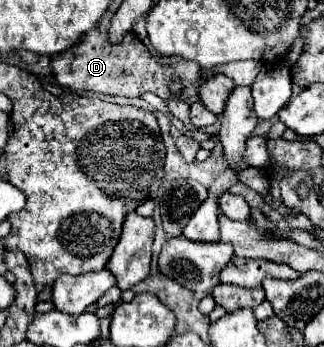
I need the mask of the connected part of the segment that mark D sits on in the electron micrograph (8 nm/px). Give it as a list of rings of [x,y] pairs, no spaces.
[[[93,27],[83,33],[79,43],[69,47],[63,53],[51,57],[51,71],[59,85],[69,87],[71,91],[93,91],[93,93],[111,93],[125,97],[141,97],[143,91],[153,91],[159,97],[173,97],[169,83],[173,77],[179,77],[183,83],[201,83],[199,65],[195,61],[177,61],[163,63],[159,57],[153,57],[151,51],[139,41],[137,35],[125,35],[121,43],[109,43],[105,27]]]

